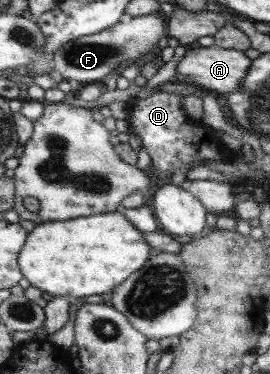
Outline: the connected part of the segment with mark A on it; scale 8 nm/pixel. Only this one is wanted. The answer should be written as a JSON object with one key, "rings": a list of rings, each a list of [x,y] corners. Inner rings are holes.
{"rings":[[[213,45],[185,52],[175,65],[178,77],[216,96],[238,88],[251,60],[242,51]]]}

